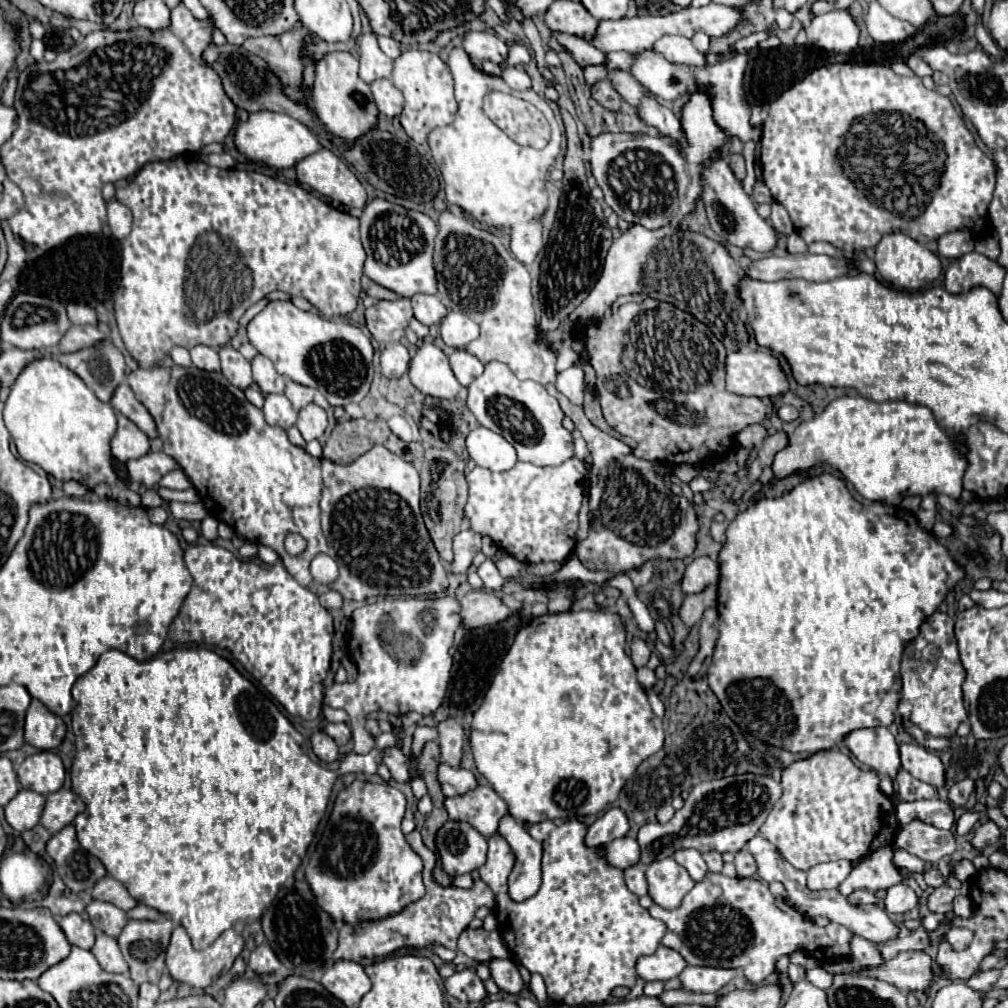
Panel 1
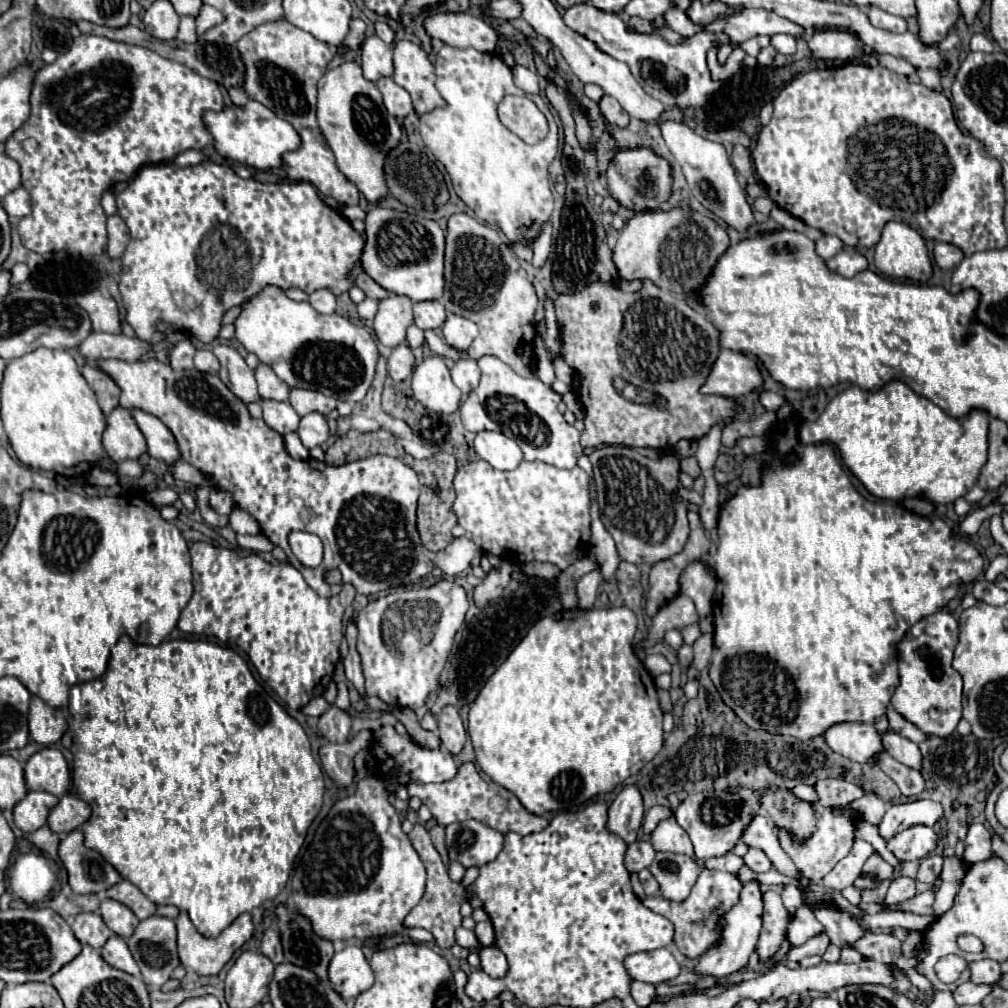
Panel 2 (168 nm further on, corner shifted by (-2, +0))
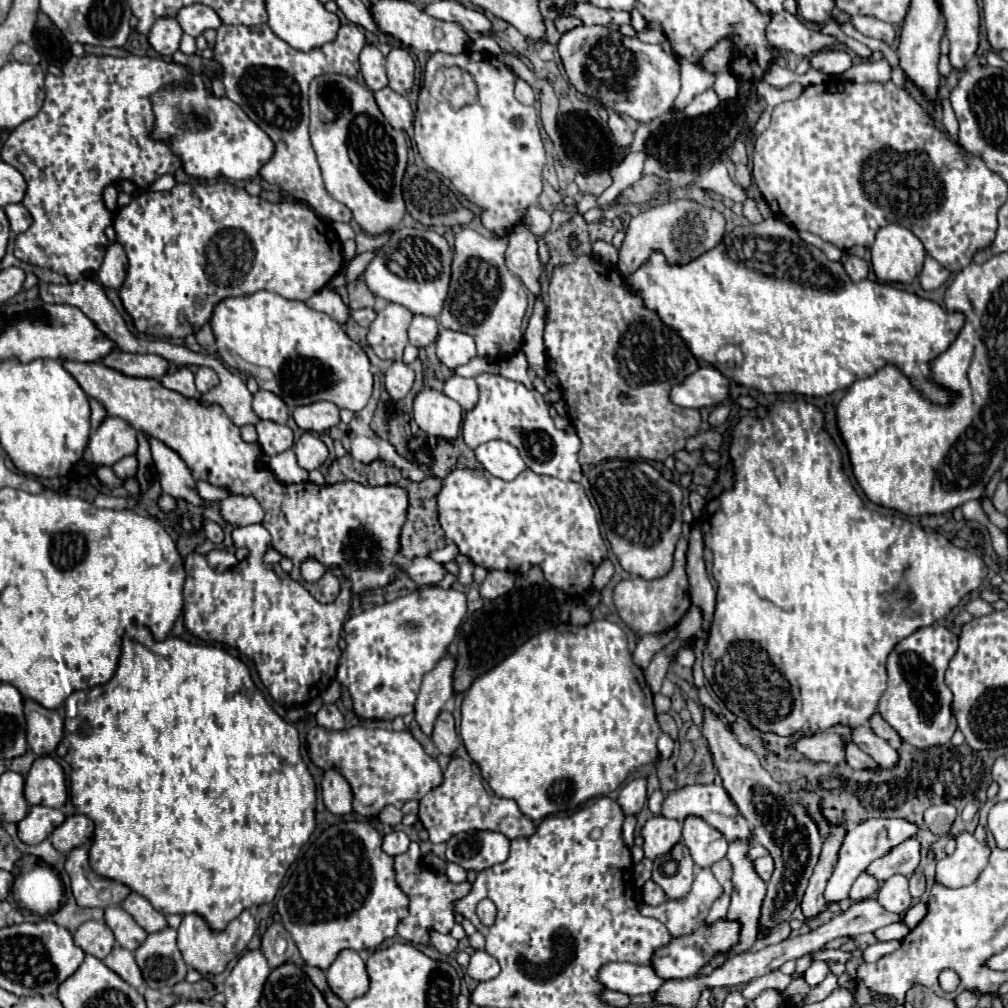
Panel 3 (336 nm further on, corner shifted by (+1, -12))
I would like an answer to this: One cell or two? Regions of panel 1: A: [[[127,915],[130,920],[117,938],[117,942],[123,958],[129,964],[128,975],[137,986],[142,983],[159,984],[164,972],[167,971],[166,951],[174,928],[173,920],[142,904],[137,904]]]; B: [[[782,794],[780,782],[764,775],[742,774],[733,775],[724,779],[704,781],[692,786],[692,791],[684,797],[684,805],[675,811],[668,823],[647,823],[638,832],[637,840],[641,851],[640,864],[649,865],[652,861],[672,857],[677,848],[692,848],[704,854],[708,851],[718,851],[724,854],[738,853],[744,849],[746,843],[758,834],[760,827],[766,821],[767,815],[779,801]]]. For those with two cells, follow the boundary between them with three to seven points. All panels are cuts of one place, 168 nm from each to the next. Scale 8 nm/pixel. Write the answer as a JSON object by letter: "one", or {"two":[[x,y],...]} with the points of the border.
{"A":{"two":[[162,917],[157,919],[130,920]]},"B":"one"}

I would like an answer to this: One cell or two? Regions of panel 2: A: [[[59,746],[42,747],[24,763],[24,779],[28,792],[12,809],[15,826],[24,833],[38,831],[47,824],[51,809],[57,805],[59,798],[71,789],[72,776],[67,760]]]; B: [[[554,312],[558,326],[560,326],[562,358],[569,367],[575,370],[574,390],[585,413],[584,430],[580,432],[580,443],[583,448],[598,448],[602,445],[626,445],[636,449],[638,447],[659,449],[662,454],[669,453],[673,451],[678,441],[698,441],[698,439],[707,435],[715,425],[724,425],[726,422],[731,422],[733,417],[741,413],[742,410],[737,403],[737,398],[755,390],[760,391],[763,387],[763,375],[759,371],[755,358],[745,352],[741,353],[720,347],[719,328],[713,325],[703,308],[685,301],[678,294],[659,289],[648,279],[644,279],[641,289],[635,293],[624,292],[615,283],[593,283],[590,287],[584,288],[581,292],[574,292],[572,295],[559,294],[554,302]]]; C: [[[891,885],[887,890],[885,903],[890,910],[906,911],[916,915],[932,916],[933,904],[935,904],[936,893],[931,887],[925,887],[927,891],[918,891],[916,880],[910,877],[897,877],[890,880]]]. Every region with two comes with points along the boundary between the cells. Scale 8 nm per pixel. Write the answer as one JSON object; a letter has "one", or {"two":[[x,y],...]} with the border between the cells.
{"A":{"two":[[28,790],[44,790],[58,798]]},"B":{"two":[[721,347],[710,372],[699,389],[704,393],[721,394],[736,398]]},"C":{"two":[[917,890],[910,898],[889,907]]}}

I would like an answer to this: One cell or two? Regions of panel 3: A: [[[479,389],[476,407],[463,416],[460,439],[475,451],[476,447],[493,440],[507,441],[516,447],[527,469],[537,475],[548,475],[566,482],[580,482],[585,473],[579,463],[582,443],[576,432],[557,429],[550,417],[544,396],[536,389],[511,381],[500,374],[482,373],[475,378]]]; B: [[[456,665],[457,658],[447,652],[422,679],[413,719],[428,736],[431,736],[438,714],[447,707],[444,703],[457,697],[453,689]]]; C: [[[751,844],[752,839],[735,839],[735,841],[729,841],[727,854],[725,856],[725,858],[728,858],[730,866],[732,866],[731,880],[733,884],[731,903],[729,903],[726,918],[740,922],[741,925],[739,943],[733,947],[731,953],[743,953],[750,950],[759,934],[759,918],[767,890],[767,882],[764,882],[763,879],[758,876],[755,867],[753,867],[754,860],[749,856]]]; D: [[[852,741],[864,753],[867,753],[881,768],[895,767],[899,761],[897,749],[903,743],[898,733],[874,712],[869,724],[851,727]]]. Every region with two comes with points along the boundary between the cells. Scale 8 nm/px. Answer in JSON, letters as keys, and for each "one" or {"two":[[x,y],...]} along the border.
{"A":"one","B":"one","C":"one","D":{"two":[[869,724],[868,726],[875,734],[883,738],[896,750]]}}

